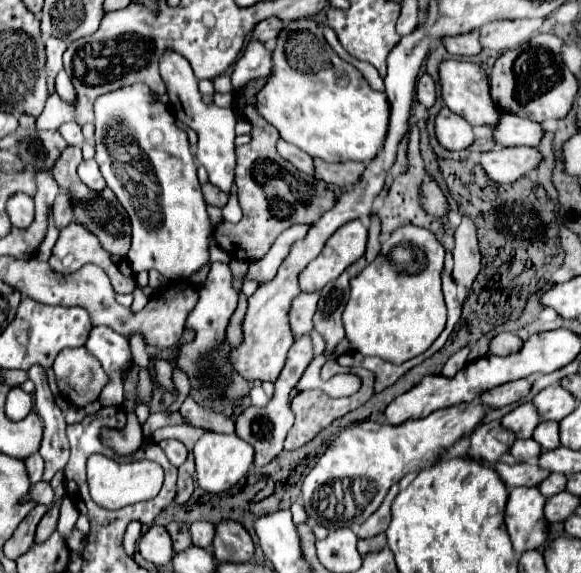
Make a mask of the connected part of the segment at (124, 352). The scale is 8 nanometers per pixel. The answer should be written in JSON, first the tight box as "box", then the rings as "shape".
{"box":[85,326,131,364],"shape":[[[93,326],[89,332],[89,338],[85,342],[85,348],[99,360],[109,364],[129,364],[131,350],[127,338],[111,330],[109,326]]]}

